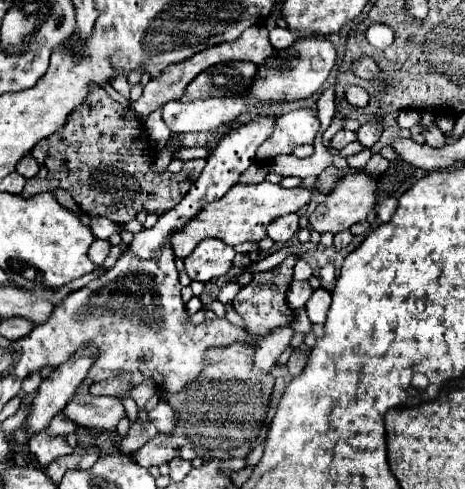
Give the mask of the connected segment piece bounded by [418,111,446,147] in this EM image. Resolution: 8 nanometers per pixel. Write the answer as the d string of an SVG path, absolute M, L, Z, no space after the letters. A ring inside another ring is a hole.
M422 111L422 119L418 123L422 127L422 135L426 137L426 145L430 147L444 147L446 145L446 137L444 133L436 127L434 123L434 115L430 115L430 111Z

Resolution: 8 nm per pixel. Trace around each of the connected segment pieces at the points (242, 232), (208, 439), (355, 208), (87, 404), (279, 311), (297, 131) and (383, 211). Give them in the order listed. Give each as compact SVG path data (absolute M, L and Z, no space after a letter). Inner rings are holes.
M236 183L234 187L230 187L230 191L222 197L216 199L212 203L208 203L198 215L194 215L180 231L176 231L170 237L170 245L176 257L184 259L192 253L192 249L208 237L216 237L222 239L228 245L236 245L236 243L244 243L244 241L260 241L266 237L266 227L278 217L278 215L286 215L286 213L294 213L300 207L304 207L310 197L314 195L316 189L302 189L302 187L294 187L294 189L284 189L280 185L274 183L258 183L258 185L242 185Z
M234 343L230 347L217 347L208 349L205 353L208 357L206 361L206 383L202 387L186 387L186 391L180 391L178 395L162 393L170 407L176 411L176 429L172 435L156 435L152 441L148 441L144 447L140 447L136 453L132 453L134 463L140 467L152 467L152 465L162 465L168 463L170 459L230 459L230 457L246 457L254 445L256 439L264 427L264 419L268 413L268 403L274 387L274 377L270 373L258 373L252 369L252 347L246 347L242 343Z
M346 173L334 187L334 191L320 203L316 205L316 209L310 213L310 223L308 229L316 231L316 233L338 233L344 229L350 229L354 223L360 223L366 219L366 215L374 209L376 205L376 179L368 173Z
M88 393L76 395L64 409L66 417L76 425L90 427L94 431L116 431L124 417L120 399L114 397L92 397Z
M288 255L281 264L272 269L274 271L254 273L254 281L252 280L250 285L242 287L240 293L234 297L234 309L246 321L246 331L250 335L266 335L268 331L272 331L276 327L292 325L294 311L286 303L286 289L288 289L290 281L292 281L292 271L294 271L296 261L298 261L296 255Z
M294 109L278 117L276 129L258 149L258 161L270 161L276 155L292 153L294 147L312 143L320 129L320 121L312 109Z
M388 197L388 199L380 201L378 207L376 207L376 211L378 211L378 219L380 219L382 223L390 221L392 215L394 215L394 211L396 211L396 199L394 199L394 197Z

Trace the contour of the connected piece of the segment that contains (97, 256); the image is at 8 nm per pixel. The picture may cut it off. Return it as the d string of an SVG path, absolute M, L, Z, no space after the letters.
M96 239L96 241L90 245L88 253L90 253L90 259L92 259L96 265L100 265L100 263L108 257L108 253L110 253L110 243L108 243L108 241L102 241L102 239Z

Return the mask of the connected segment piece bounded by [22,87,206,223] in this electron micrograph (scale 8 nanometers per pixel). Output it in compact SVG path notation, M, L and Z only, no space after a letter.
M96 87L82 105L82 111L74 111L58 135L34 147L32 155L40 165L40 173L26 181L22 195L30 197L40 191L64 189L72 195L82 213L106 217L114 223L126 223L140 211L164 215L184 199L190 185L200 177L206 161L188 161L178 175L156 175L152 173L152 155L146 153L150 147L148 131L134 111L126 107L120 111L120 103L104 89Z

